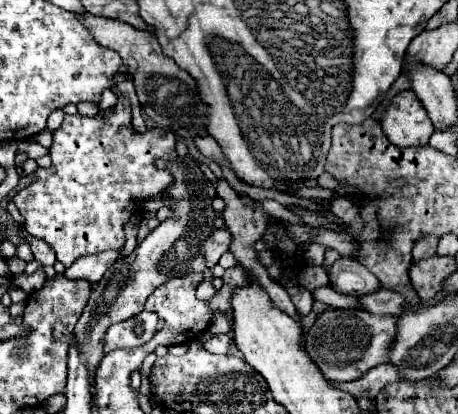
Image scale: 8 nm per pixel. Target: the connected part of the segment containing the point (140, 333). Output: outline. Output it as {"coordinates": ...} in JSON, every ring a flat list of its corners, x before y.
{"coordinates":[[142,310,120,324,112,324,104,336,104,352,112,352,116,348,136,348,154,336,156,326,158,316,148,310]]}

